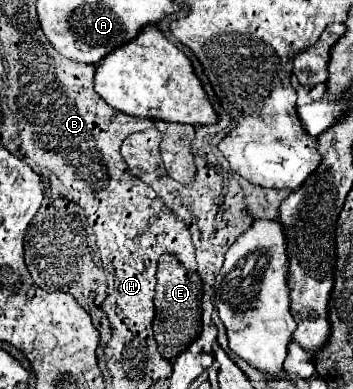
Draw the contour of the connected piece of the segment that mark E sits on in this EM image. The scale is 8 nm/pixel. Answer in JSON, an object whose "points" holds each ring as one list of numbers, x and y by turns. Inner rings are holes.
{"points":[[161,256,157,266,157,288,155,288,155,318,153,318,153,336,157,340,159,352,171,364,175,358,185,352,201,334,201,296,203,282,201,278,183,268,175,256]]}

